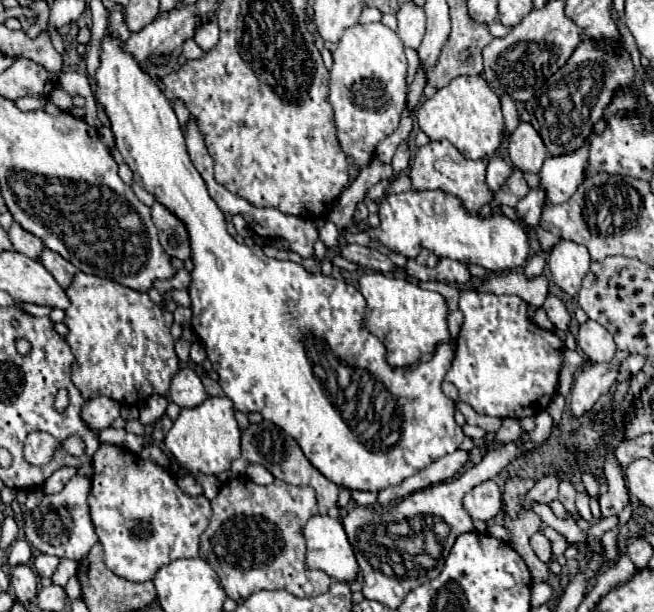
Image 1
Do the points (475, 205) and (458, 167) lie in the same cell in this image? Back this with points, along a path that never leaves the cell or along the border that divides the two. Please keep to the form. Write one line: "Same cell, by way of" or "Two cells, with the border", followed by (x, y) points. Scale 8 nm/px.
Same cell, by way of (462, 188)

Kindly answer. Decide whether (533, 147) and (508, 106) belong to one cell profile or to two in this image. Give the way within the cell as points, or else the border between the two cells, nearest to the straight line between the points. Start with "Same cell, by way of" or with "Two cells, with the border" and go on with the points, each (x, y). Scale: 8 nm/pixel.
Two cells, with the border (506, 138), (508, 136), (511, 136), (511, 133), (513, 133), (513, 131), (517, 129), (520, 122)

